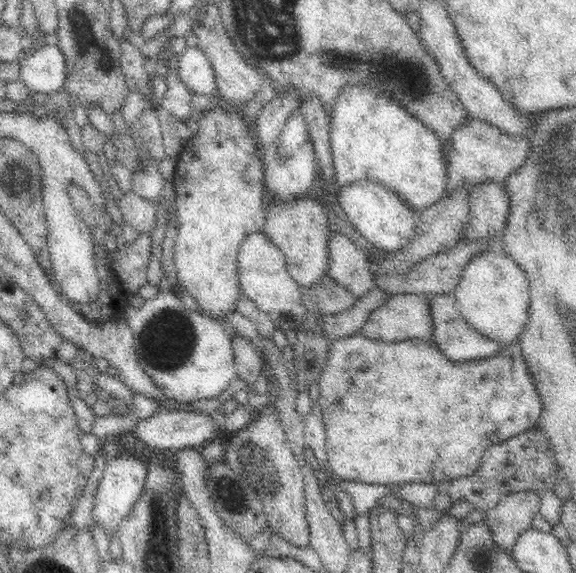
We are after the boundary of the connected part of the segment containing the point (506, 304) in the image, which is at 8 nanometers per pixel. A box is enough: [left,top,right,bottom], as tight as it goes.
[454,250,531,347]

